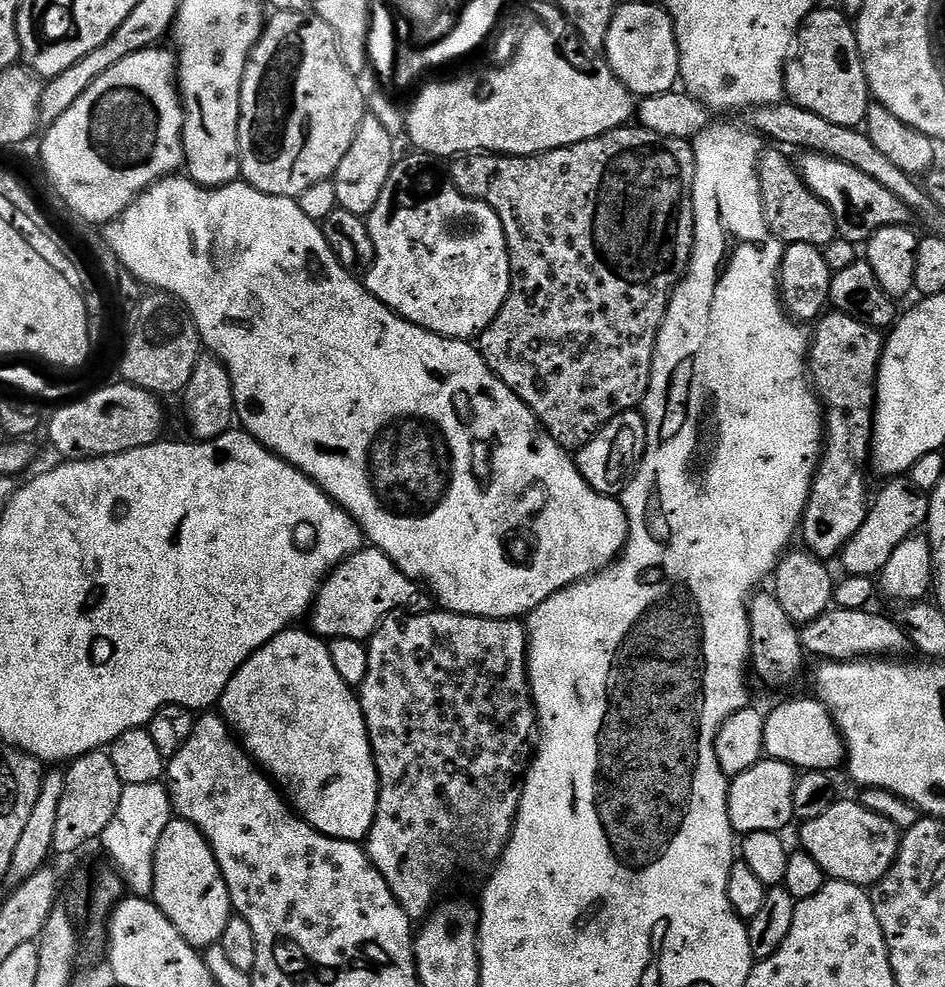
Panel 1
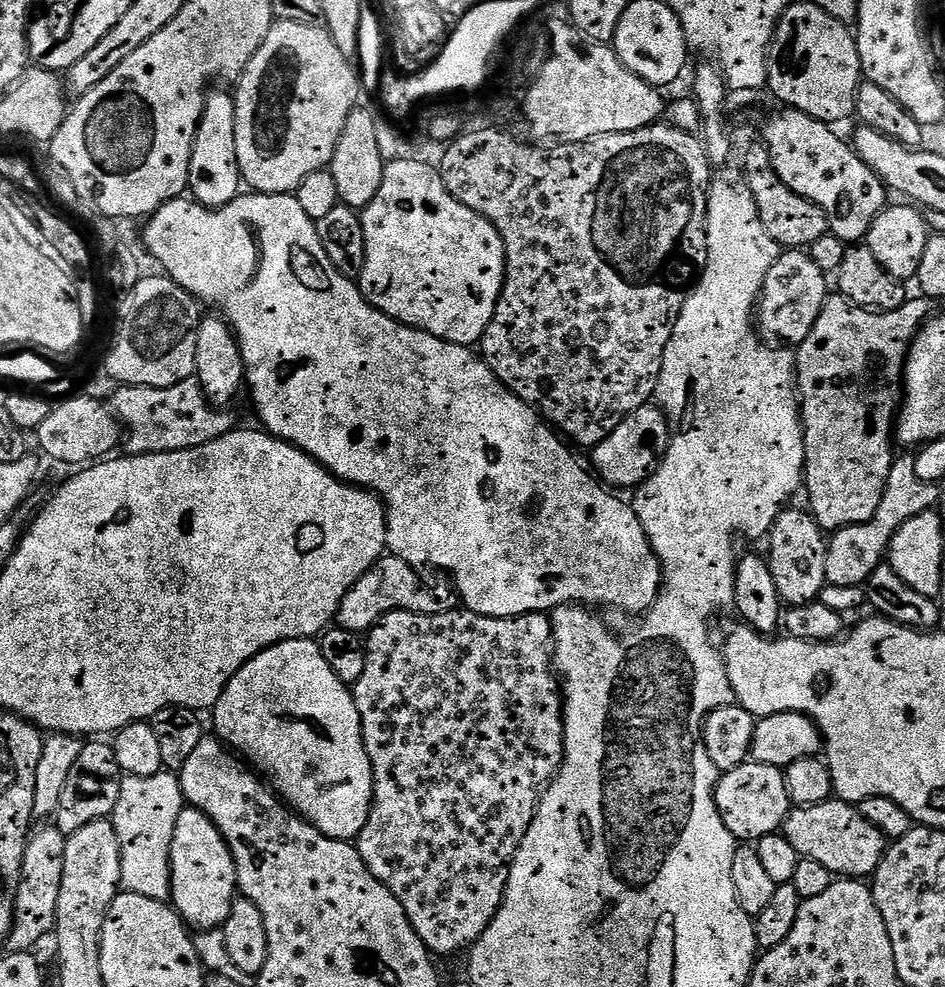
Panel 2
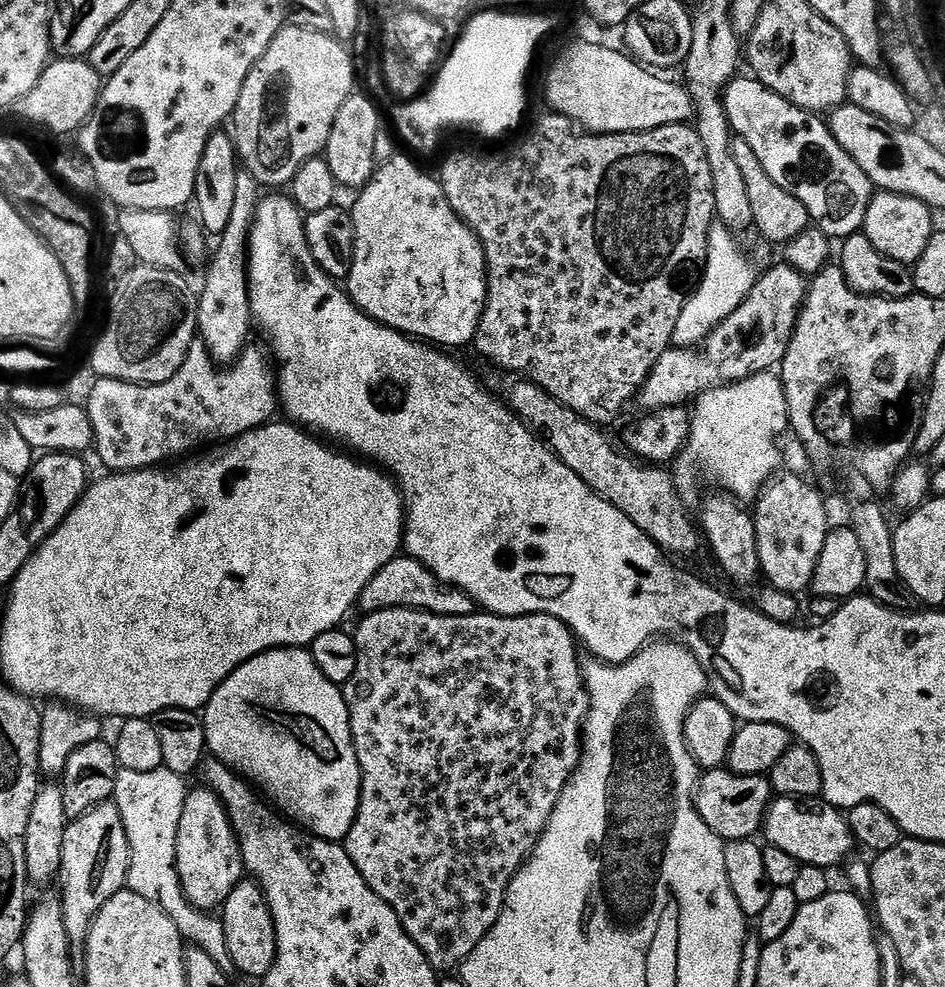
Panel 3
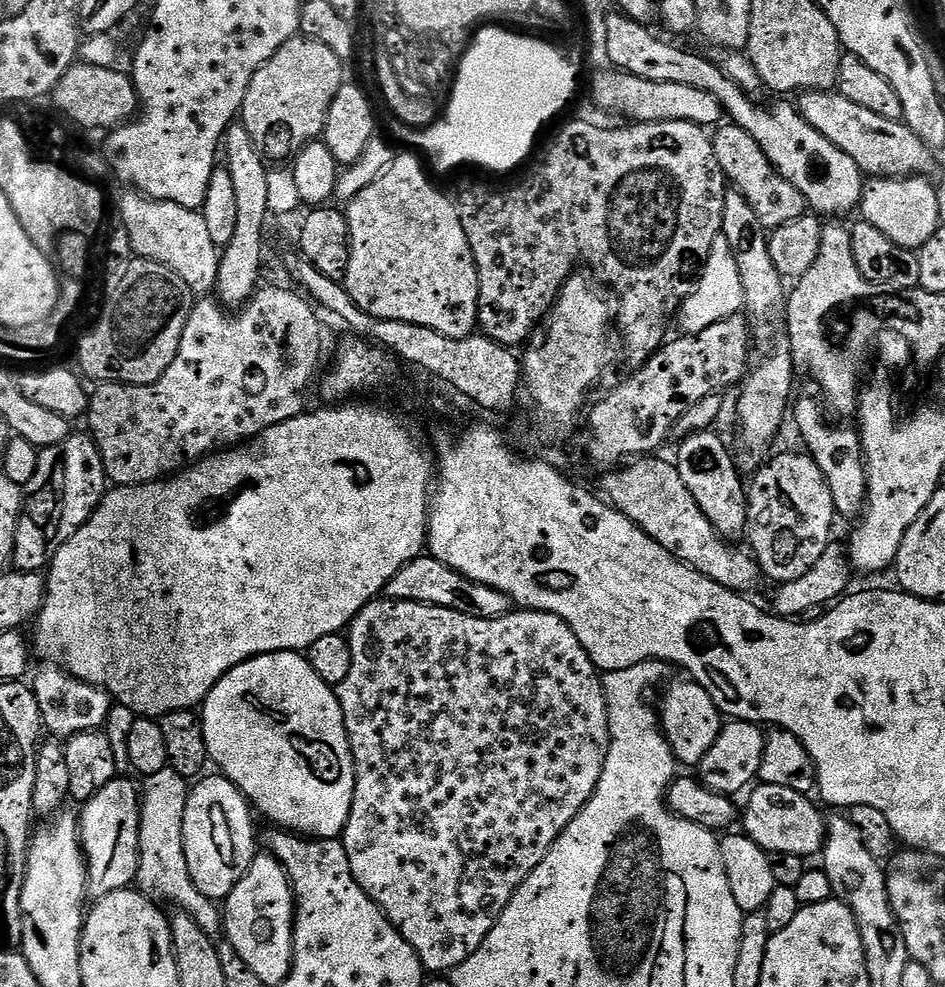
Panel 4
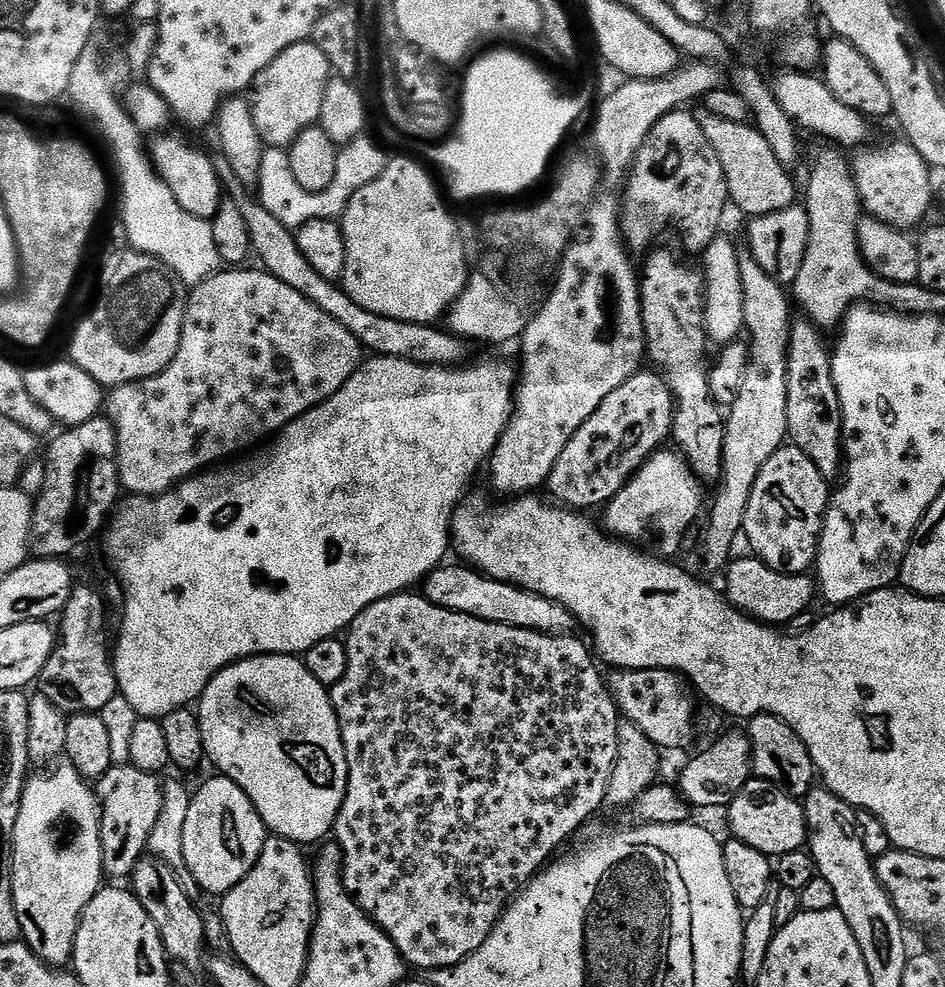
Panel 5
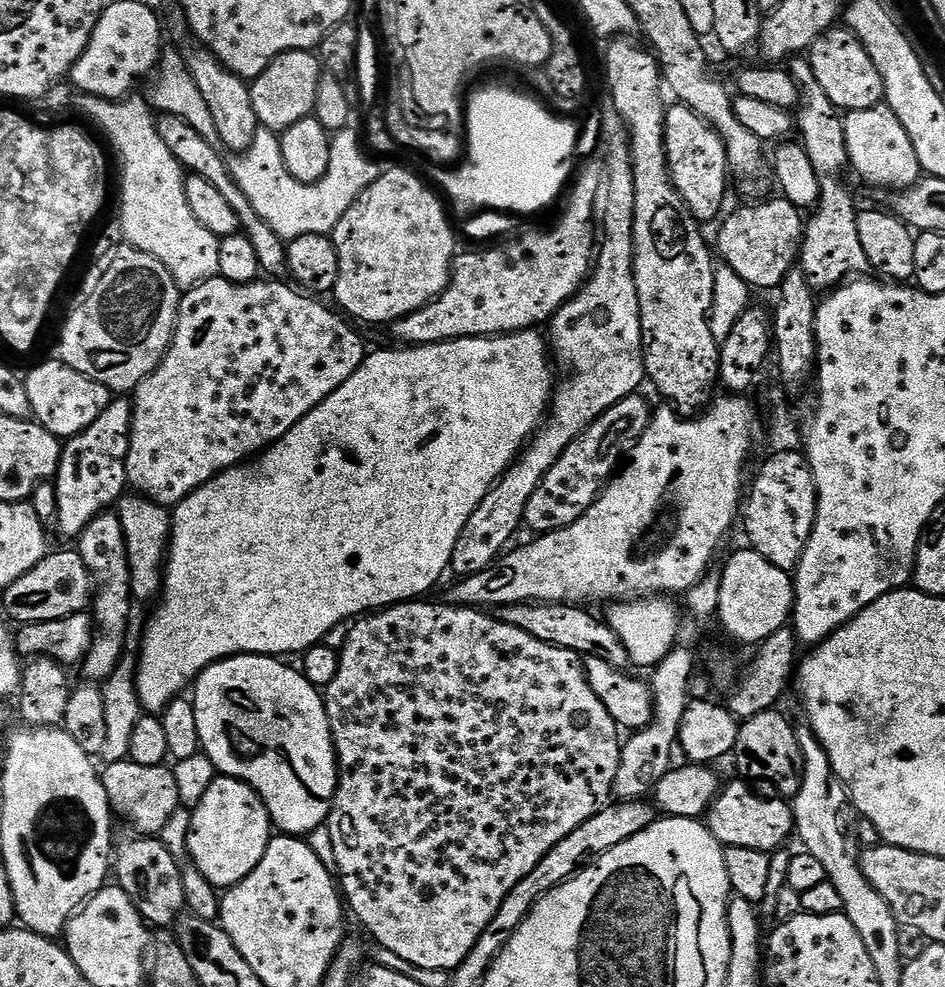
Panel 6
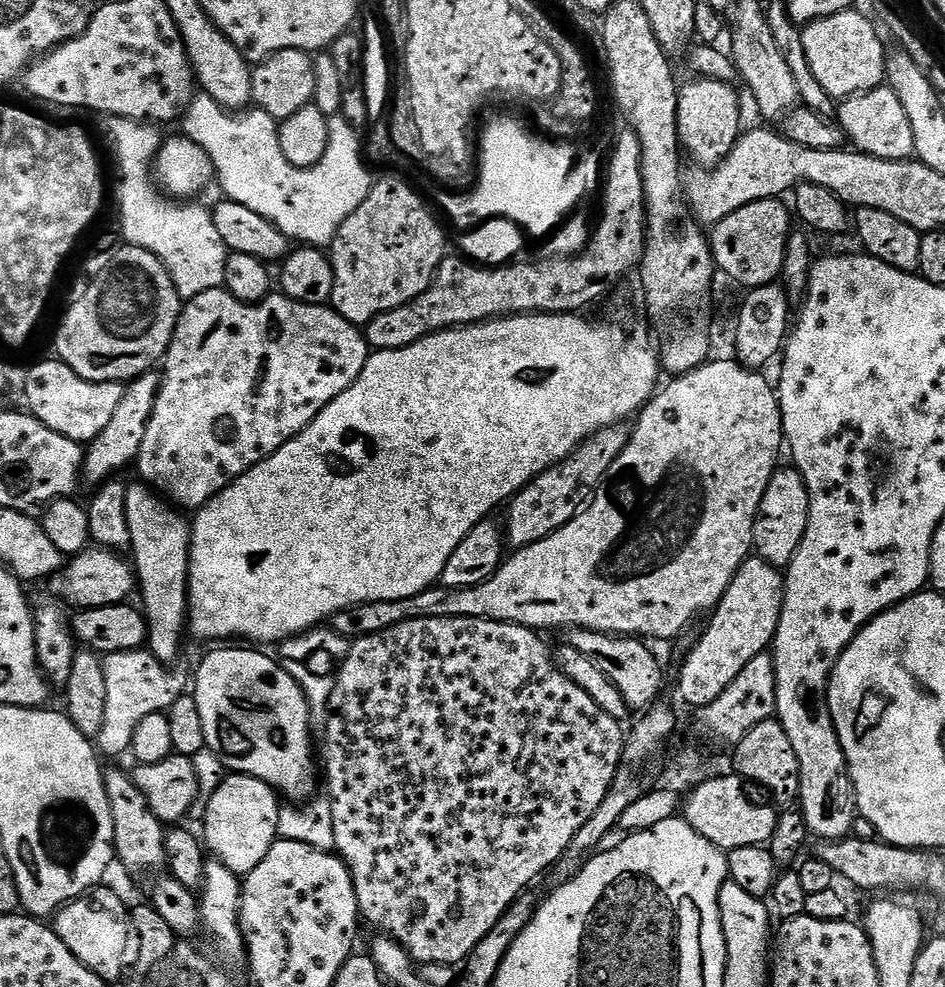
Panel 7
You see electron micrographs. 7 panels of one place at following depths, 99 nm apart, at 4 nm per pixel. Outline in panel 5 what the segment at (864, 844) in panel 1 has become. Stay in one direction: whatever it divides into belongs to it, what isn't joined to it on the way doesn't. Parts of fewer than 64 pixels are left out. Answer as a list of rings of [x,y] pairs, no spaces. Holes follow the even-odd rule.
[[[751,778],[727,806],[731,835],[737,840],[762,850],[769,858],[790,854],[790,850],[804,848],[808,843],[808,823],[804,817],[804,805],[797,797],[786,794],[778,786],[765,780]]]

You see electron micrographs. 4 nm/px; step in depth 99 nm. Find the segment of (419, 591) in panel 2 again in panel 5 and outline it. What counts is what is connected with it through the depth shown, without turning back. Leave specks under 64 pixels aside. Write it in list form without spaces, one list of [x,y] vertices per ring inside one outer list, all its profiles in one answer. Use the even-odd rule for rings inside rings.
[[[445,563],[422,581],[422,595],[434,606],[442,606],[458,614],[470,614],[486,622],[498,622],[502,626],[514,626],[535,632],[568,634],[577,627],[576,617],[570,614],[570,610],[566,610],[566,606],[562,606],[562,602],[554,602],[542,594],[519,588],[516,584],[493,580],[491,576],[485,576],[471,566],[455,563]]]

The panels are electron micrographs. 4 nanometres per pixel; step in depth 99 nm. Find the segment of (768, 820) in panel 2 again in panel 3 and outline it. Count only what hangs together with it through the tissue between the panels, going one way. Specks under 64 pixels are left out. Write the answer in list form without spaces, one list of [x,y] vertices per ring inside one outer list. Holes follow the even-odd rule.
[[[727,767],[707,769],[696,785],[696,809],[702,822],[725,842],[753,839],[763,829],[764,815],[773,799],[772,781],[767,775],[743,776]]]

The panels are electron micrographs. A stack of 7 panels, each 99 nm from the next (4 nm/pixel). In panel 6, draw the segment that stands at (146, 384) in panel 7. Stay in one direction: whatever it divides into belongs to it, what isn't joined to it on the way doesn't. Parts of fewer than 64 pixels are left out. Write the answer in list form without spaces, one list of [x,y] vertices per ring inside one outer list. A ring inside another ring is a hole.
[[[113,398],[97,420],[82,434],[67,437],[60,450],[60,465],[54,477],[56,518],[54,527],[64,536],[79,538],[82,530],[101,512],[109,511],[125,495],[128,475],[126,458],[132,433],[132,401]]]

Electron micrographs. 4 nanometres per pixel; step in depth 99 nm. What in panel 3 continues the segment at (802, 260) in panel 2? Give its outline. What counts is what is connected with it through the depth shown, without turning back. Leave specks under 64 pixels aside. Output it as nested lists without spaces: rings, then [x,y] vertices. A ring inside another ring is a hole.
[[[787,262],[779,263],[757,275],[756,285],[748,297],[698,346],[670,347],[658,362],[654,362],[654,370],[650,370],[650,378],[646,378],[638,397],[644,412],[679,408],[701,392],[757,376],[759,372],[775,369],[784,361],[808,296],[809,281]]]

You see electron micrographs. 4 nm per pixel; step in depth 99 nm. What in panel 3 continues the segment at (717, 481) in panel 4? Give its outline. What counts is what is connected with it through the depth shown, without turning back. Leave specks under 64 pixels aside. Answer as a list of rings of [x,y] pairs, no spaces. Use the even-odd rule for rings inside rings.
[[[723,490],[713,491],[713,496],[704,500],[700,508],[698,524],[702,529],[703,539],[712,547],[712,556],[720,563],[720,568],[736,584],[752,584],[761,579],[760,559],[758,558],[758,534],[756,518],[748,512],[743,503]]]

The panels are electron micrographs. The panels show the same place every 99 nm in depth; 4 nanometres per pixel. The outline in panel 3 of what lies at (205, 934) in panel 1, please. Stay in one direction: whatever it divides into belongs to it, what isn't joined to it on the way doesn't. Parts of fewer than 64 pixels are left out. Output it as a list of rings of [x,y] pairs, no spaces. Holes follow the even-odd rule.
[[[207,786],[193,787],[186,798],[186,806],[182,806],[182,822],[178,822],[178,878],[182,882],[182,890],[186,898],[195,908],[201,910],[223,909],[226,898],[245,879],[246,869],[244,859],[240,853],[240,843],[223,802],[207,788]]]

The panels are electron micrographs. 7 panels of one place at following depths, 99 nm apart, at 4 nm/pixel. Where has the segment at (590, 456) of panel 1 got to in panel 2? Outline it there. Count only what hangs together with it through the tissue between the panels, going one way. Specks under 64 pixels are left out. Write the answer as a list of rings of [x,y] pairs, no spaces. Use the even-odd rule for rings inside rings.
[[[655,403],[643,404],[612,431],[599,446],[591,449],[590,456],[596,463],[599,479],[609,487],[635,489],[655,474],[668,448],[670,424],[663,408]],[[600,471],[600,472],[599,472]]]

